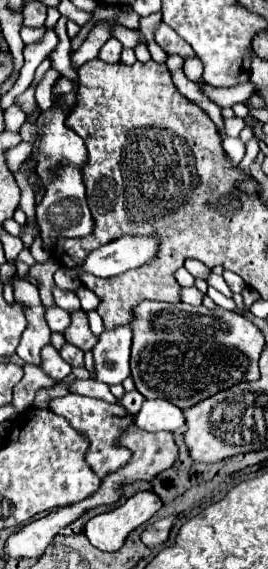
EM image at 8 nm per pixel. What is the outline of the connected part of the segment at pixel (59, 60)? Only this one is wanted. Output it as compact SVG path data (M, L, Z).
M61 16L59 18L59 22L57 22L57 26L55 26L55 34L59 36L59 44L57 44L57 48L49 54L51 56L51 62L53 62L53 68L57 70L57 72L61 72L61 74L65 74L65 72L69 72L71 70L71 66L69 66L69 62L71 62L71 38L67 36L67 30L65 30L65 24L67 24L68 18L65 16Z

